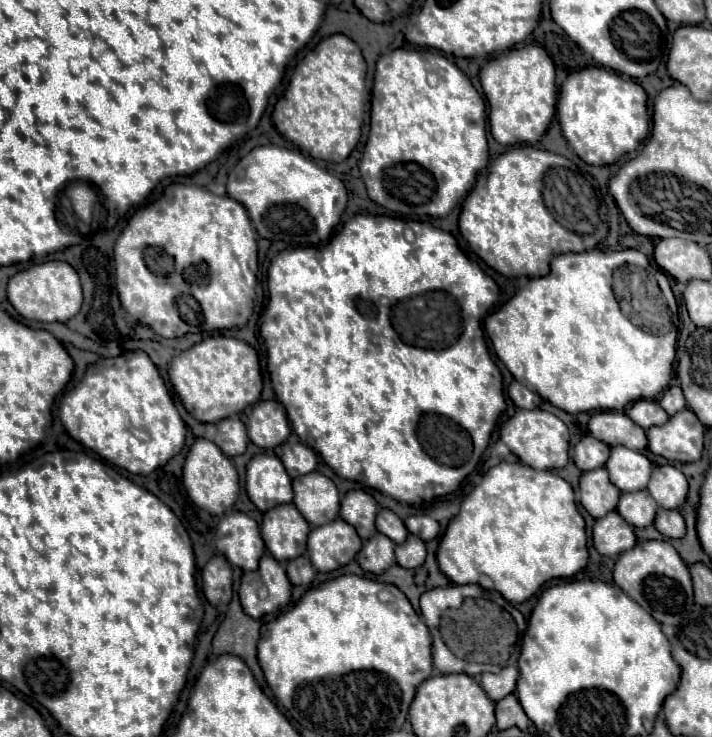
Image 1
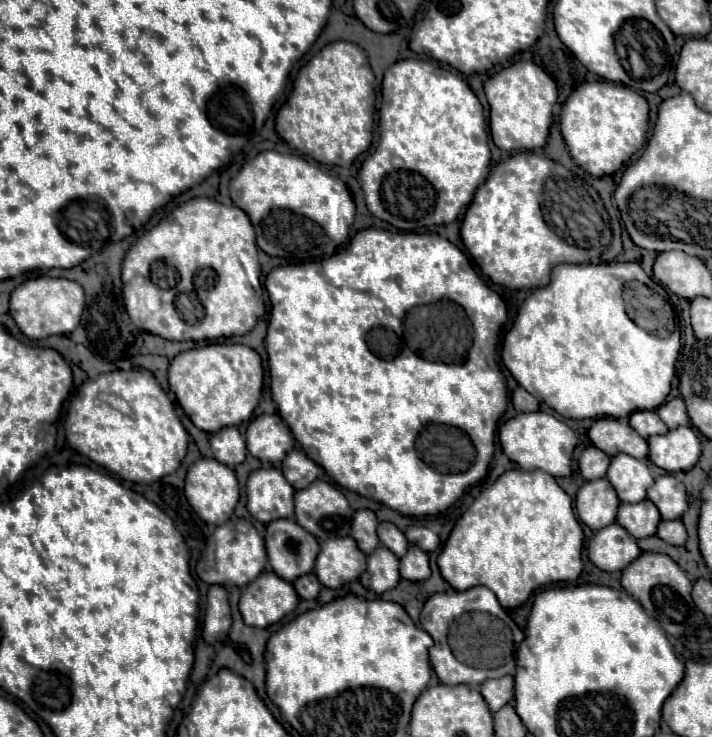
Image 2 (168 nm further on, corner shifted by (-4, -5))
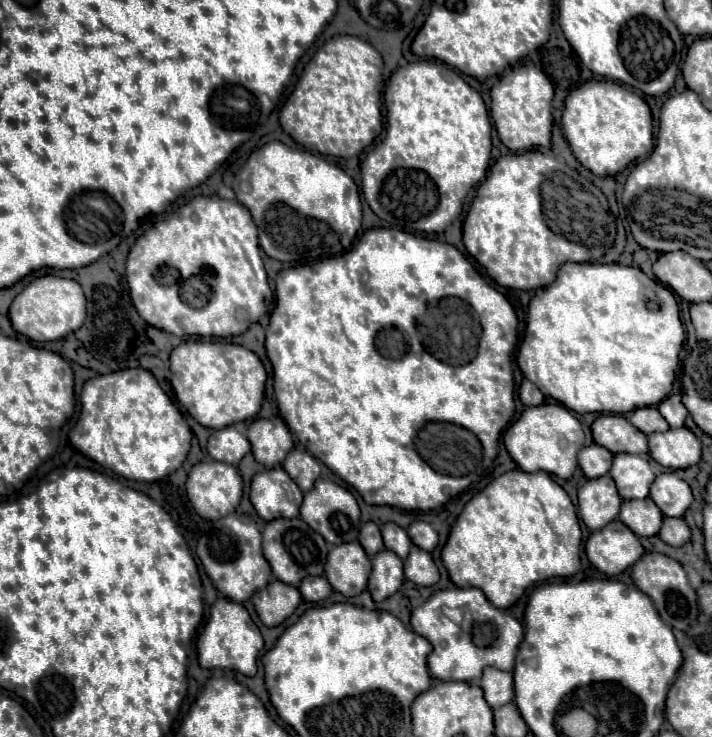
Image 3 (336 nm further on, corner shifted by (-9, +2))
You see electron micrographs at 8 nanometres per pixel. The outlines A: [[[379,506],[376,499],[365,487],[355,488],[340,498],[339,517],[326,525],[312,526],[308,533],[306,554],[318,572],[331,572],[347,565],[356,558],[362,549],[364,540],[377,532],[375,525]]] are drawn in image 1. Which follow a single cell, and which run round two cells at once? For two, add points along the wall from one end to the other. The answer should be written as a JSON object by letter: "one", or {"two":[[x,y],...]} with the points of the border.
{"A":{"two":[[339,517],[346,520],[363,540]]}}

